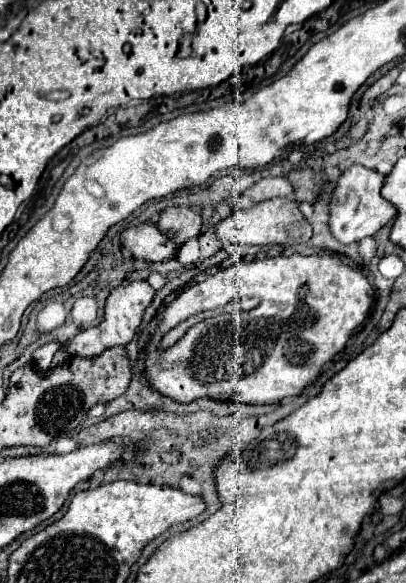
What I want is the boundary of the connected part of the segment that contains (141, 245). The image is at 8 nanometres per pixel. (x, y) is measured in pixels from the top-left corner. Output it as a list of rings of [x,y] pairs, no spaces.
[[[144,223],[130,227],[122,233],[122,247],[132,253],[136,261],[158,263],[168,261],[176,255],[176,245],[166,239],[164,233],[158,233],[154,223]]]

